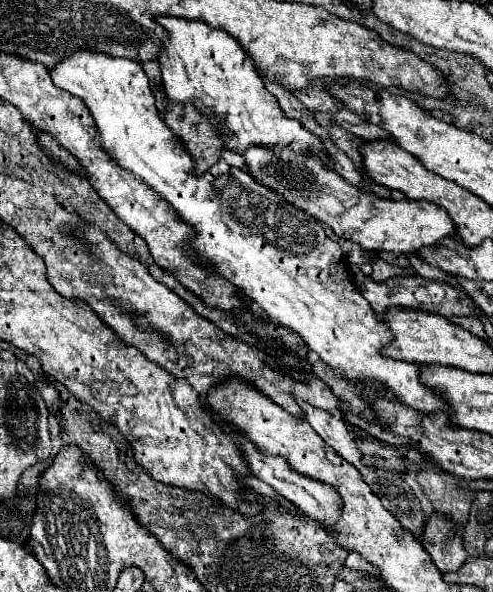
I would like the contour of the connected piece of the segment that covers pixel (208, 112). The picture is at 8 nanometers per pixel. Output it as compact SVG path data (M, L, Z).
M159 17L157 19L171 35L171 39L165 43L161 55L159 55L159 65L161 65L161 85L167 93L167 97L171 99L171 103L185 103L189 101L197 111L201 111L201 115L205 117L223 117L223 125L225 125L225 149L233 151L233 153L245 153L245 149L249 149L249 145L261 145L267 149L285 149L291 147L295 153L315 153L315 151L325 151L323 141L307 131L297 119L289 119L283 109L279 107L275 95L271 95L265 85L263 79L257 75L253 61L245 55L245 51L241 49L241 45L225 31L221 29L213 29L203 21L195 21L195 19L177 19L177 17Z

